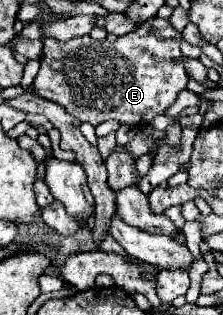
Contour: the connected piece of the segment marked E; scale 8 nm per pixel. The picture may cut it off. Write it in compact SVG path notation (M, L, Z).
M150 19L144 21L136 31L118 37L112 41L96 41L90 35L72 37L72 41L52 41L44 39L44 53L40 57L42 65L34 79L36 95L62 105L72 117L78 121L86 121L90 125L100 125L108 119L116 119L122 125L148 125L156 115L162 115L178 97L178 93L186 87L186 71L182 65L180 51L182 33L178 33L168 19Z

